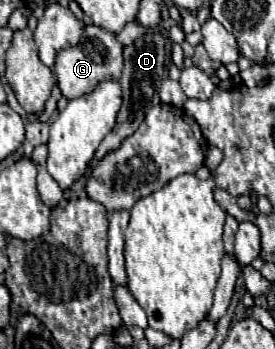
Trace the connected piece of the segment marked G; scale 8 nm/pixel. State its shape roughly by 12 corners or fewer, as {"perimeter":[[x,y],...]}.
{"perimeter":[[97,25],[55,61],[63,97],[119,81],[123,45]]}

